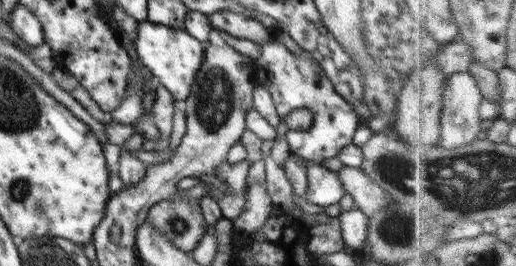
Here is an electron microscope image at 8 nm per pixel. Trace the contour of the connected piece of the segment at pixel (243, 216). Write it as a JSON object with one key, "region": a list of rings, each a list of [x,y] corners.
{"region":[[[254,180],[254,182],[247,182],[246,210],[241,211],[238,218],[235,218],[233,228],[235,231],[245,233],[254,233],[259,231],[271,216],[271,204],[273,203],[271,196],[268,194],[265,187],[265,181]]]}

